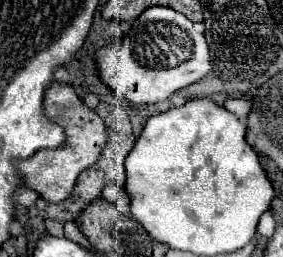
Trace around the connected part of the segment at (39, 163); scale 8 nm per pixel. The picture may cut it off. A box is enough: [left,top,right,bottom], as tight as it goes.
[16,82,108,202]

